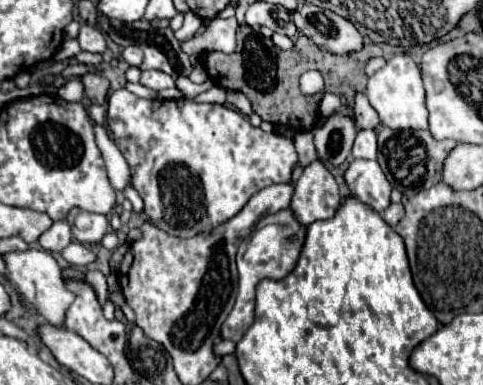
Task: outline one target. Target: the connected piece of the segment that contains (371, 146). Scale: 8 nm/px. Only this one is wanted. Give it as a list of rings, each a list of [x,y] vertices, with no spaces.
[[[361,130],[353,144],[353,158],[375,160],[377,158],[377,136],[373,130]]]

